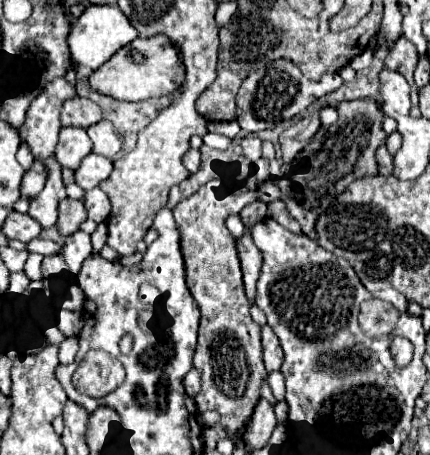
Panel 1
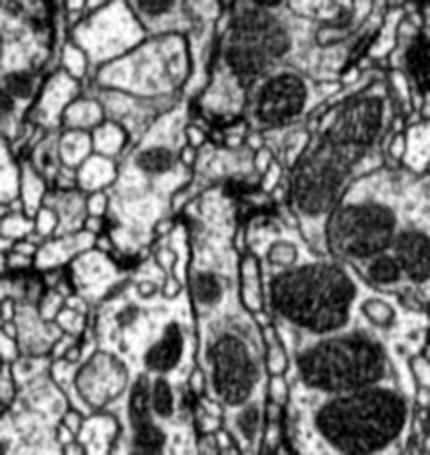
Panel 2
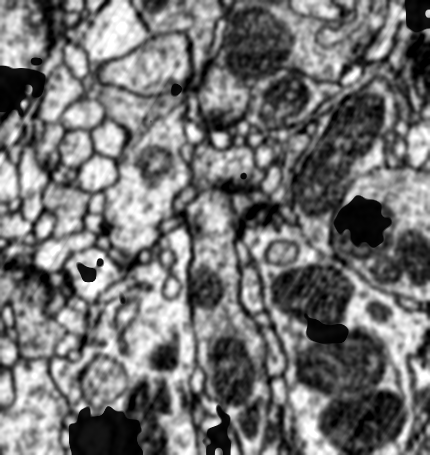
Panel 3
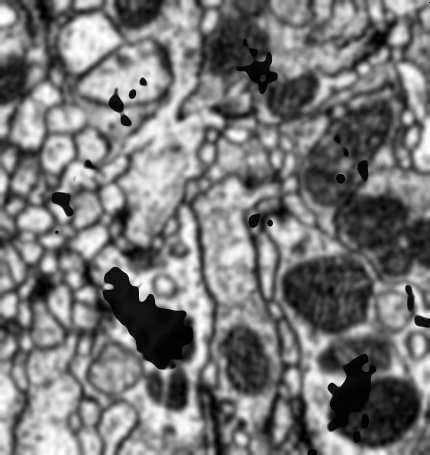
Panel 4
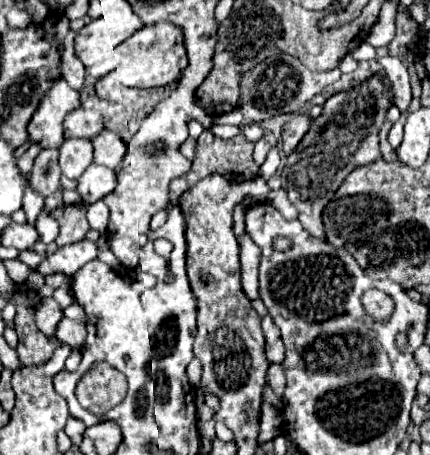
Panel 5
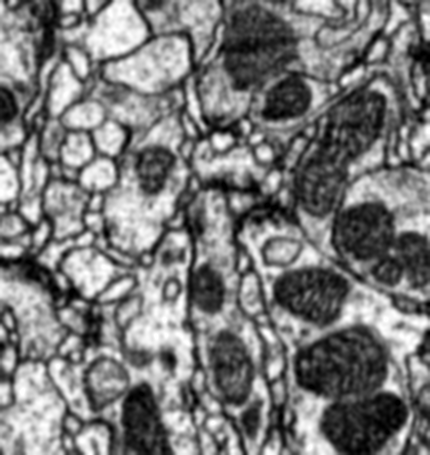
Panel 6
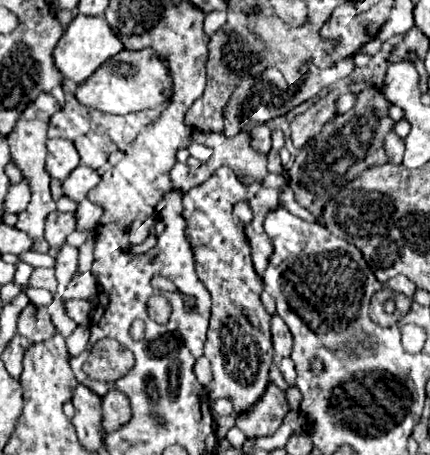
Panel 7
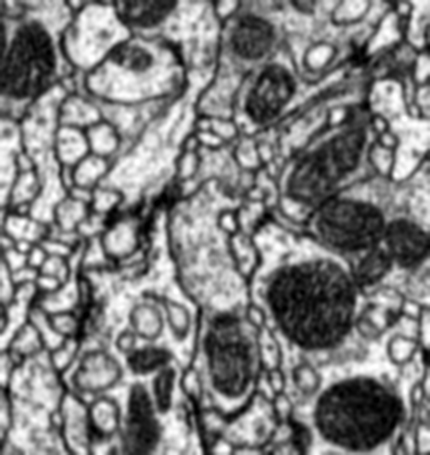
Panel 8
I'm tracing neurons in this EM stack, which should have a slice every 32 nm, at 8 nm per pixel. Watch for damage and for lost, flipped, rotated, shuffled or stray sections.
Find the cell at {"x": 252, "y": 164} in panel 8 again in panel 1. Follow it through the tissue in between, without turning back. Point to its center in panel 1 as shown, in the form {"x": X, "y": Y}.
{"x": 252, "y": 145}

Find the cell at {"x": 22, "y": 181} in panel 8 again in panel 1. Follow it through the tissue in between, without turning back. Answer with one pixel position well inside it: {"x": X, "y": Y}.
{"x": 34, "y": 180}

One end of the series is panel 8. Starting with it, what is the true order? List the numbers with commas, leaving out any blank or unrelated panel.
8, 7, 1, 4, 5, 2, 3, 6

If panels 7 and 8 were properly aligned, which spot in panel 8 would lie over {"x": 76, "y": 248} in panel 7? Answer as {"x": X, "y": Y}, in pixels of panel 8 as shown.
{"x": 87, "y": 236}

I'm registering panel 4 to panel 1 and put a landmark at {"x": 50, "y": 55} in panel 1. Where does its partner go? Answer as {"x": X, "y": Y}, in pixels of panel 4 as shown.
{"x": 34, "y": 61}

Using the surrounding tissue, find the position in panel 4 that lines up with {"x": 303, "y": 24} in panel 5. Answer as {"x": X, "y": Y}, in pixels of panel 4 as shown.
{"x": 288, "y": 40}

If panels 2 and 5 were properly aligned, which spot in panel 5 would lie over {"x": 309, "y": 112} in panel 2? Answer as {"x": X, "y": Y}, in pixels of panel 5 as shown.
{"x": 308, "y": 102}

